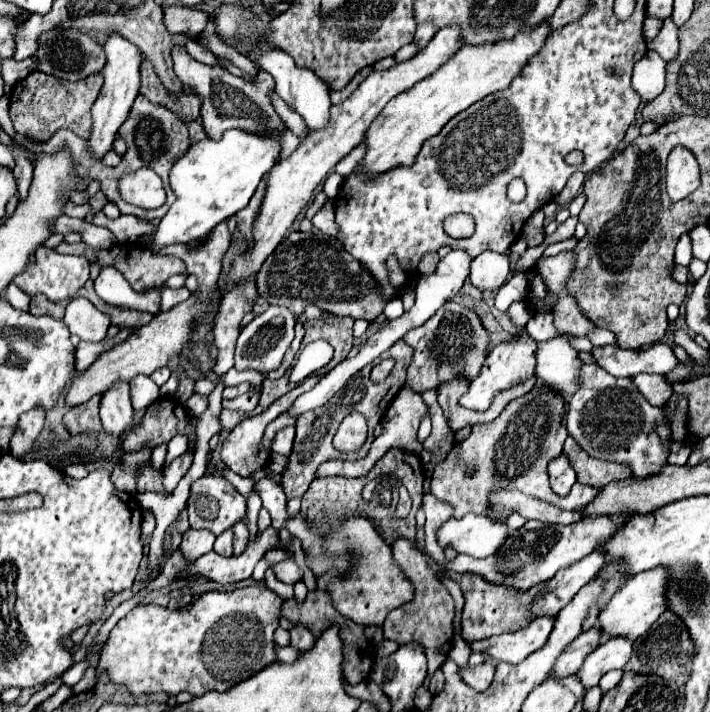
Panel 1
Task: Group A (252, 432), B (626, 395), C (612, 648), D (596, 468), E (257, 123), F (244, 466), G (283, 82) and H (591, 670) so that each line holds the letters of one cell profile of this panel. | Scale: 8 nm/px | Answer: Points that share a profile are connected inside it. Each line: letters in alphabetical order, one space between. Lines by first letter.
A F
B
C H
D
E
G

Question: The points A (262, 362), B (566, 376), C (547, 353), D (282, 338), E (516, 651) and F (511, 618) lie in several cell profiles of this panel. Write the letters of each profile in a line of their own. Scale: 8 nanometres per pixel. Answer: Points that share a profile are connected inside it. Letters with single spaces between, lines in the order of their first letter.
A D
B C
E
F

